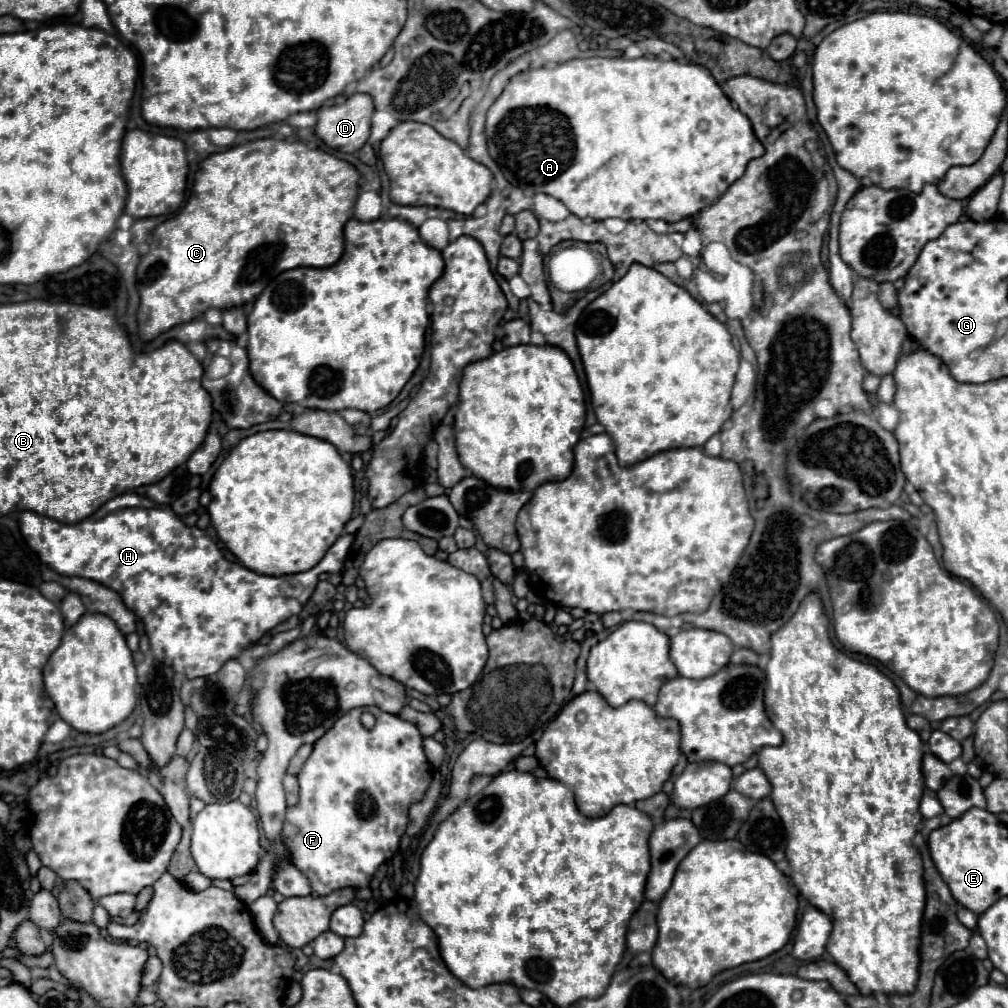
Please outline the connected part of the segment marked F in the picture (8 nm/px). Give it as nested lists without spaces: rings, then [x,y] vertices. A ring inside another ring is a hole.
[[[376,706],[354,708],[336,720],[334,726],[314,742],[314,750],[298,774],[300,798],[296,806],[288,806],[282,830],[282,842],[292,856],[292,864],[308,878],[312,896],[326,896],[346,886],[366,888],[378,866],[392,860],[398,852],[398,842],[408,824],[408,806],[422,800],[430,780],[432,766],[422,750],[422,736],[412,722],[400,720]],[[364,712],[376,718],[372,730],[360,724]]]

